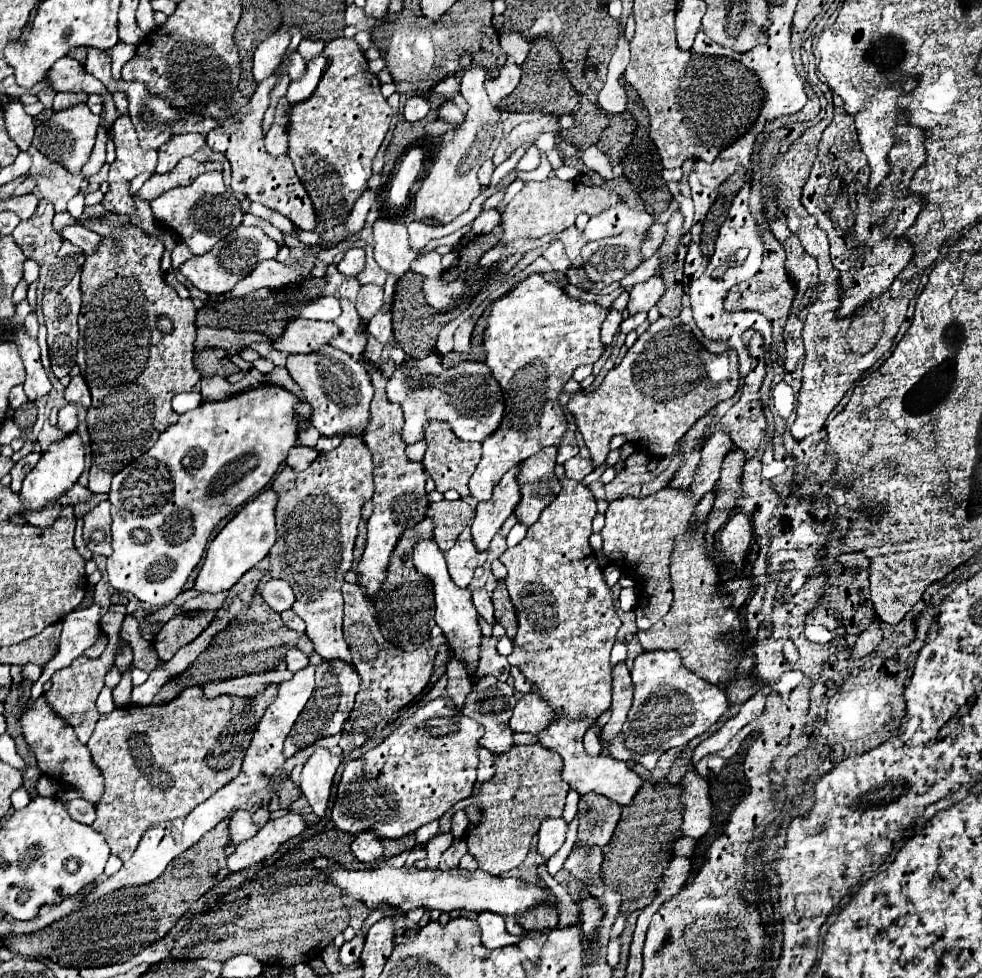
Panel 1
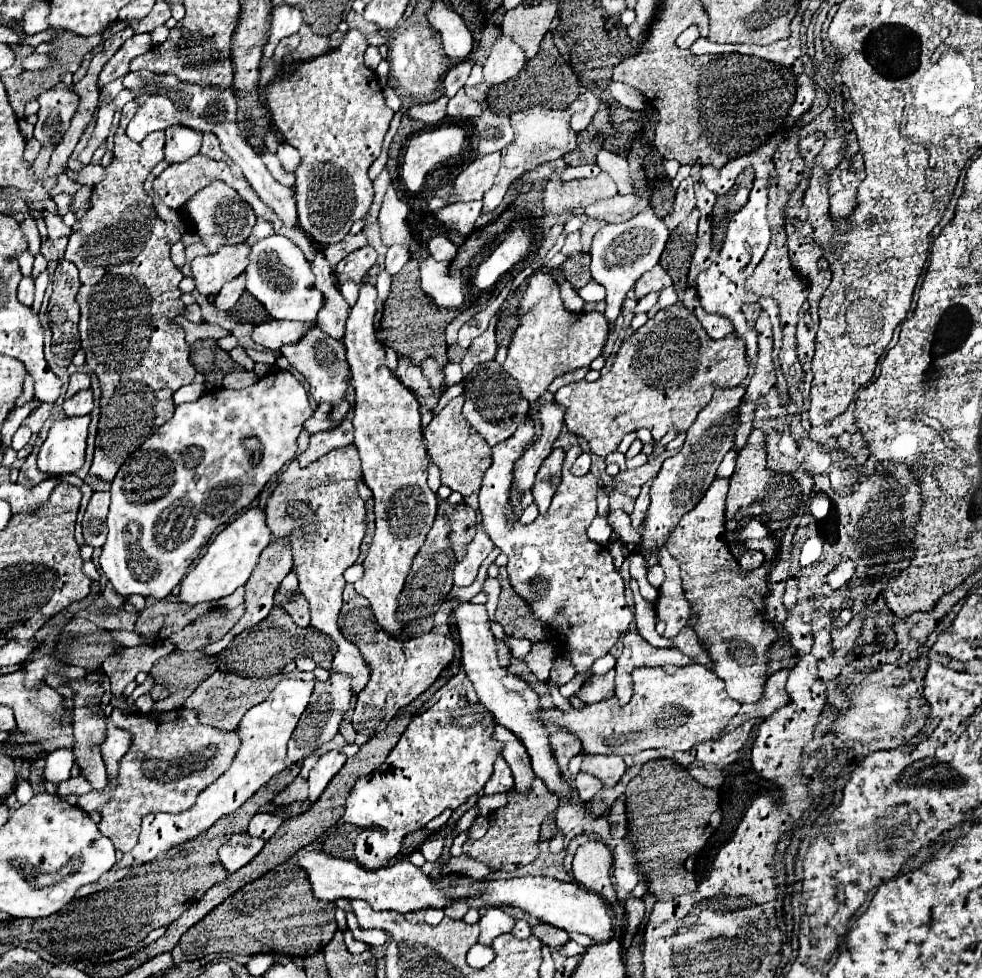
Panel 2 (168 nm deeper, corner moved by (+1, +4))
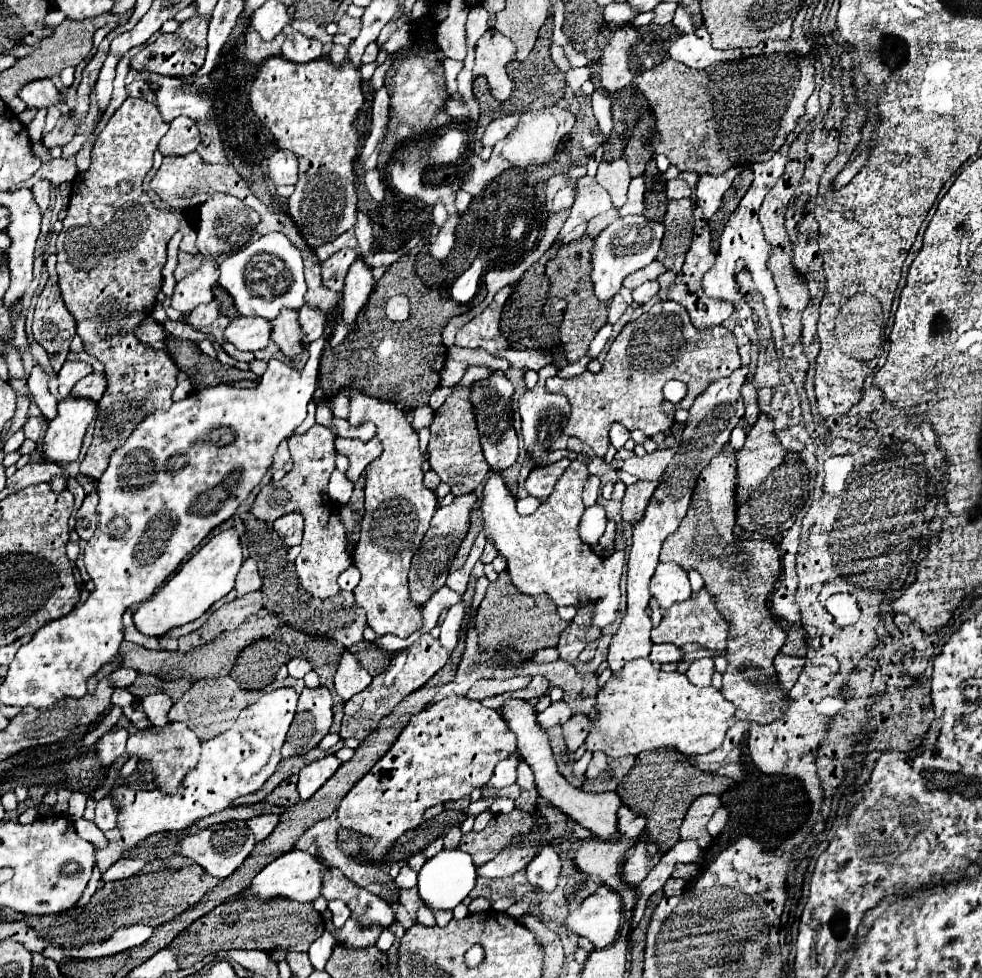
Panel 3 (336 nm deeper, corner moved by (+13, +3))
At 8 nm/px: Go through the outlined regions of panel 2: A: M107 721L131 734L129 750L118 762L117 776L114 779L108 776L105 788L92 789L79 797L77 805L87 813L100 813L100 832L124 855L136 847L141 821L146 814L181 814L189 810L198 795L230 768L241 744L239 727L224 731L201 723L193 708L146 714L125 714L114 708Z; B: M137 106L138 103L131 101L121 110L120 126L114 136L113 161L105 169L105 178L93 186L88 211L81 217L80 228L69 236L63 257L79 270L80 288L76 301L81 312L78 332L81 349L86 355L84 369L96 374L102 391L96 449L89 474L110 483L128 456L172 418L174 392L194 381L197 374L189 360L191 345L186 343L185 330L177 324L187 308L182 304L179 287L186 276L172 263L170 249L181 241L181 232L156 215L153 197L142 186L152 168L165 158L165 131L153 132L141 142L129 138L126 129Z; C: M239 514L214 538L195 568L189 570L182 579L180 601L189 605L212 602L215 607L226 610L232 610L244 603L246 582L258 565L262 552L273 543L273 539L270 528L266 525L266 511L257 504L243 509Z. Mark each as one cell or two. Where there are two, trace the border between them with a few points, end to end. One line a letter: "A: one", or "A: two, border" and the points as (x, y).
A: one
B: one
C: two, border (244, 586), (240, 585), (231, 593), (212, 602)

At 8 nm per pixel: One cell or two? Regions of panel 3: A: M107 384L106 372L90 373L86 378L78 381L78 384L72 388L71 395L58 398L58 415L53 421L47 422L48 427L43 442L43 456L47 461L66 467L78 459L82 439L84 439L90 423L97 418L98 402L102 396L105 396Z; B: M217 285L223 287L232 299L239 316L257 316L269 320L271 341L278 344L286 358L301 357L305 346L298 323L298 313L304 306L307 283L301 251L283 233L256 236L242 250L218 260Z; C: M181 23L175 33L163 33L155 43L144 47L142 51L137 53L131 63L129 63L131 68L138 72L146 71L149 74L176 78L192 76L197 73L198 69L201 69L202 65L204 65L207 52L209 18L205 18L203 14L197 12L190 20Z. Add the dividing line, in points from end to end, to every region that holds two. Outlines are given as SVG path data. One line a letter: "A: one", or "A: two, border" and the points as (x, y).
A: two, border (71, 395), (86, 396), (97, 402)
B: two, border (296, 310), (284, 307), (276, 316), (269, 320)
C: one

